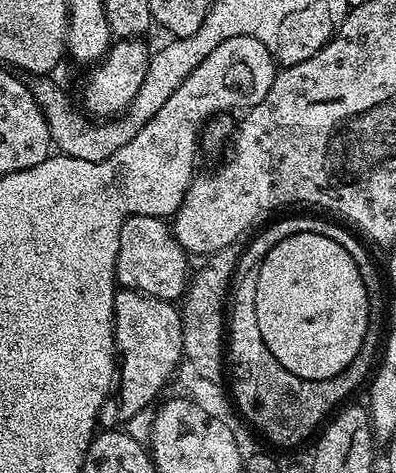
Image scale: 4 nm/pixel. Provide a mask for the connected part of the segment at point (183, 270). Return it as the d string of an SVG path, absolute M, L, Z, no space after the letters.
M146 214L129 216L119 230L119 254L115 262L117 282L121 288L130 288L160 300L177 302L185 295L191 279L190 257L173 237L173 229L160 216Z

